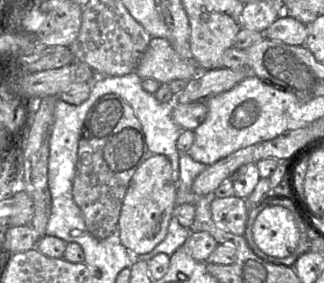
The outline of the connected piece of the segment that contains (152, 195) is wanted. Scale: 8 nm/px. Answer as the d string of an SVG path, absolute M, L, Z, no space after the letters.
M152 154L135 171L123 199L118 229L121 244L138 255L152 251L166 236L176 206L176 185L168 158Z

